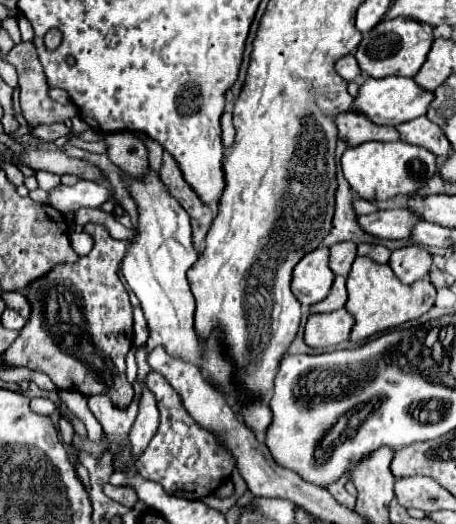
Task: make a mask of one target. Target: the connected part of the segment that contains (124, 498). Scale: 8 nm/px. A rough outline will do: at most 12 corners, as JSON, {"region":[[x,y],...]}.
{"region":[[105,484],[103,492],[119,504],[133,508],[138,500],[131,487]]}

